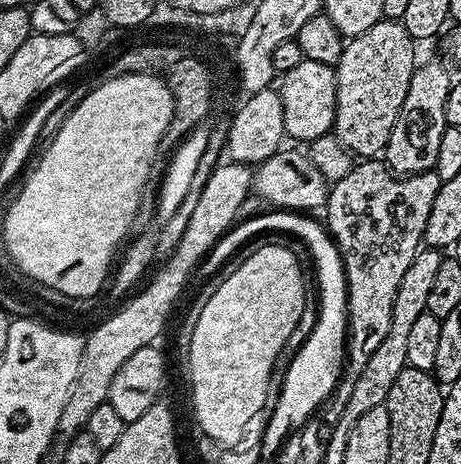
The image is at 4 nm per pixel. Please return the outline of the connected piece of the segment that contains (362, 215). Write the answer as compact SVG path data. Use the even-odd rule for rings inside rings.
M364 158L353 163L346 178L335 181L329 187L326 227L328 235L340 252L348 283L348 343L342 376L345 389L352 388L354 382L358 382L368 356L374 354L382 338L386 338L388 324L392 320L392 303L398 290L398 282L402 282L402 274L406 274L410 262L414 262L417 252L422 247L426 218L430 218L430 206L434 206L434 198L438 198L441 183L434 170L402 176L393 172L383 159Z

